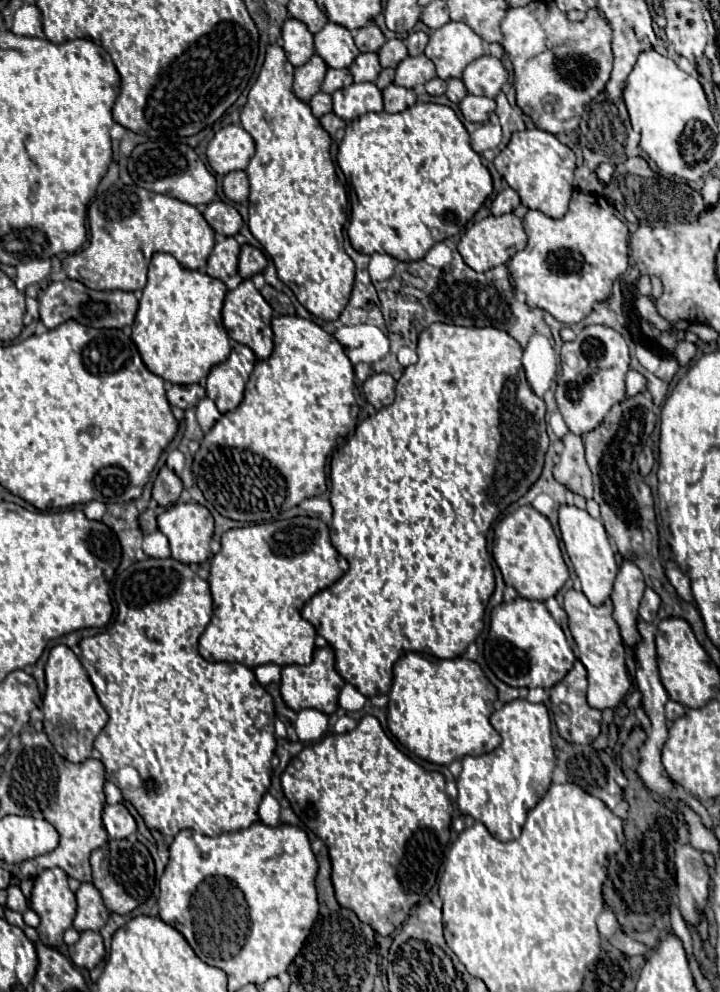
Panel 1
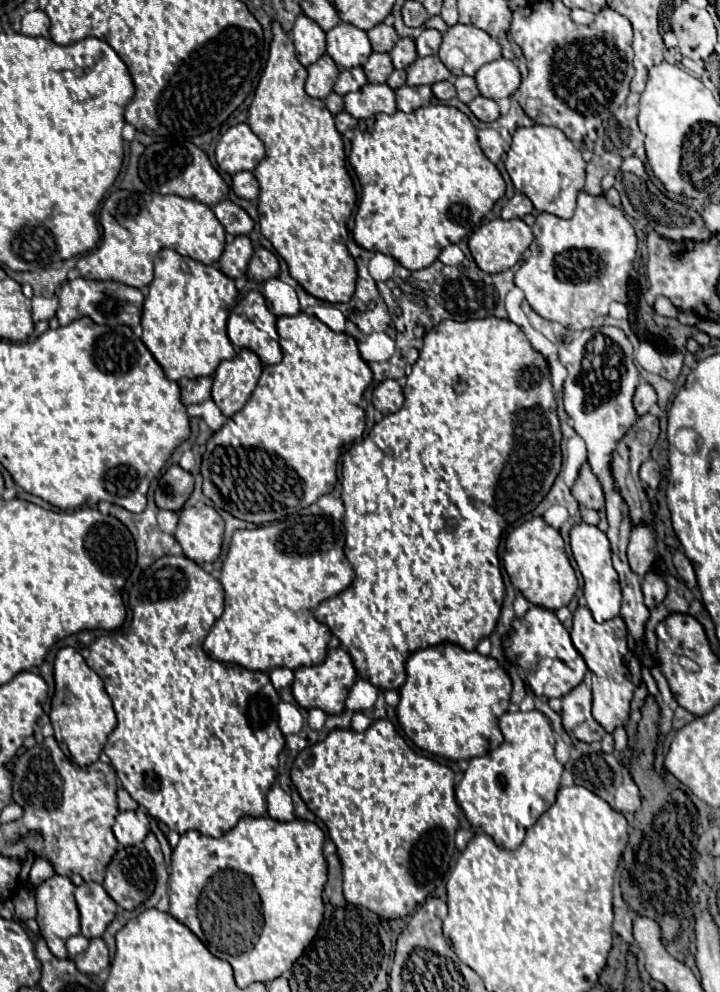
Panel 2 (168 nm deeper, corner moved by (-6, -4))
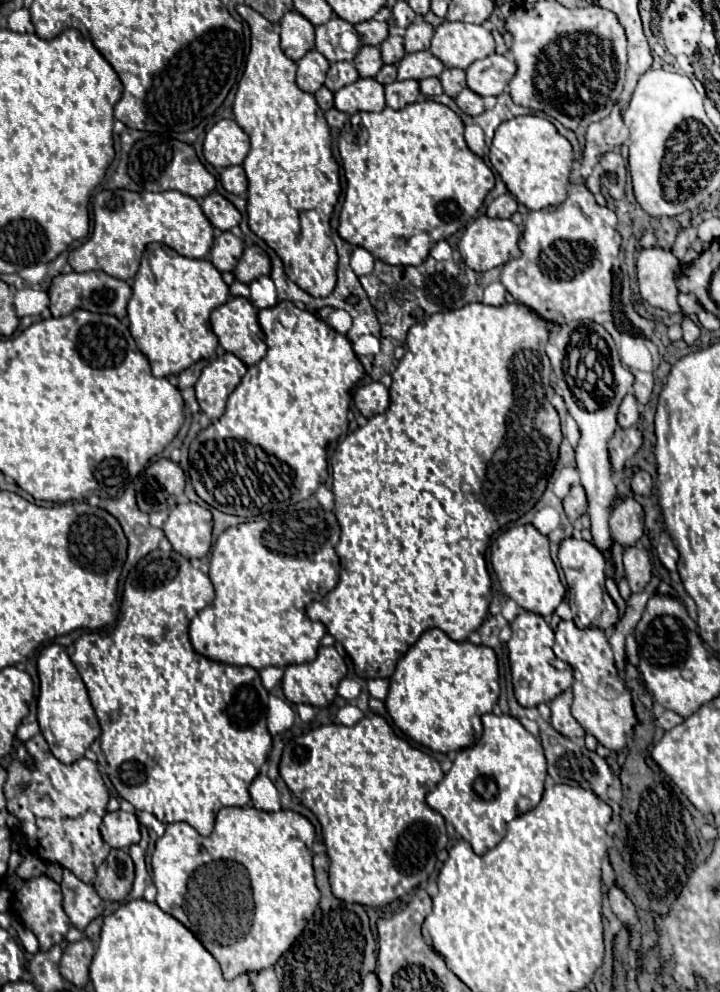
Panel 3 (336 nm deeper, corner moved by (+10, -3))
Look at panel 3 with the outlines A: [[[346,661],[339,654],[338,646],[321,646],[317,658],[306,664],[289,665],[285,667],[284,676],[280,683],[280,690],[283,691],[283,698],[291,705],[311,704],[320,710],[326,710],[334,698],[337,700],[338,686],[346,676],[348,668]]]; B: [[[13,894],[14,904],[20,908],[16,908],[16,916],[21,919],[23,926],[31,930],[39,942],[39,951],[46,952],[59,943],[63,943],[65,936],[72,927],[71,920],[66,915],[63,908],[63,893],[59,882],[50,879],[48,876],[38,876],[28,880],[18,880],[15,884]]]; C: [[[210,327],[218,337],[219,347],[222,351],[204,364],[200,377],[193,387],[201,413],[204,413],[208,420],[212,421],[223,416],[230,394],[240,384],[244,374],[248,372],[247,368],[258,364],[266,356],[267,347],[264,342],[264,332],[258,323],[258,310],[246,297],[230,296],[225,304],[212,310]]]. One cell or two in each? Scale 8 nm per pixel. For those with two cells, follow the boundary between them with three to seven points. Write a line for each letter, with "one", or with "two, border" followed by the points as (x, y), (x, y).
A: one
B: one
C: two, border (221, 351), (233, 353), (247, 367)

